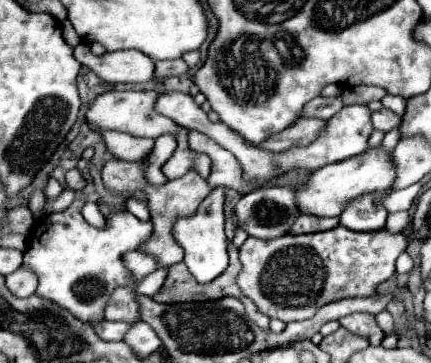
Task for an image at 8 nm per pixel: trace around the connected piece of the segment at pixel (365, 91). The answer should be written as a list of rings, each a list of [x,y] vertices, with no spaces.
[[[356,86],[356,88],[344,88],[340,98],[344,104],[368,104],[370,100],[380,100],[386,92],[382,88],[374,86]]]

